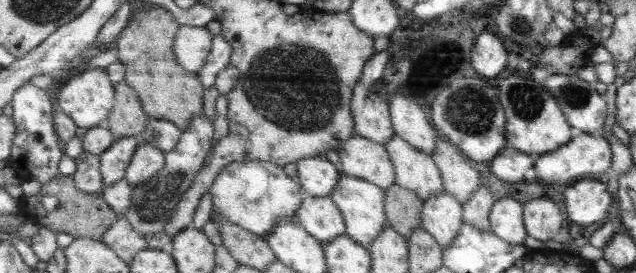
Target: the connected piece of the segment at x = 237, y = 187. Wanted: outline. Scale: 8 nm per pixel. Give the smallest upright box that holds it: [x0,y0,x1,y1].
[211,160,307,239]

